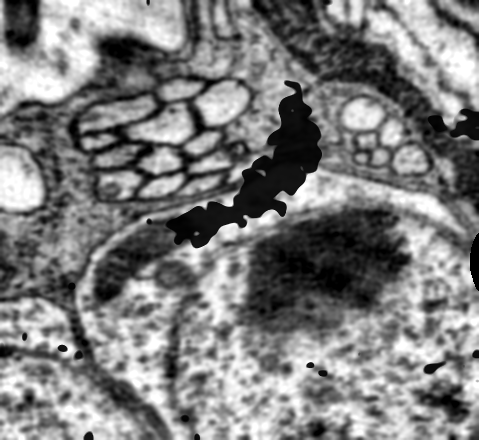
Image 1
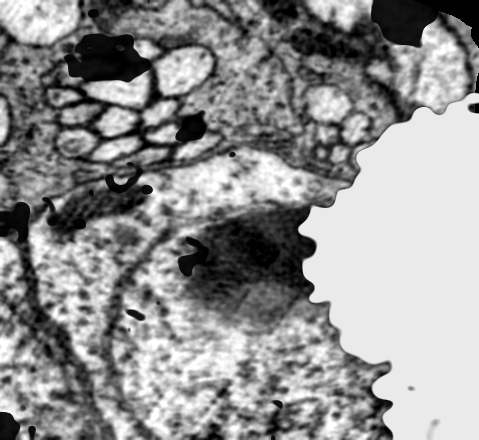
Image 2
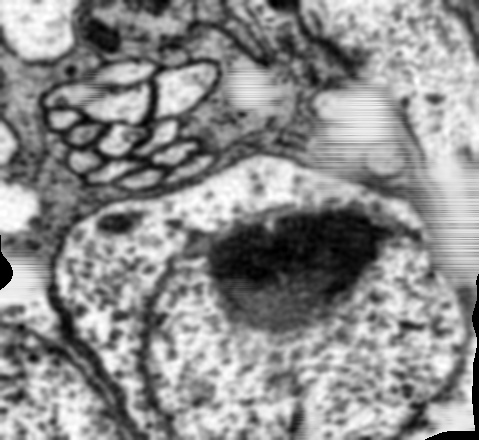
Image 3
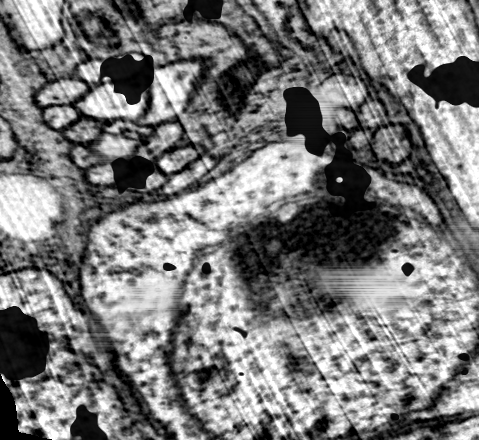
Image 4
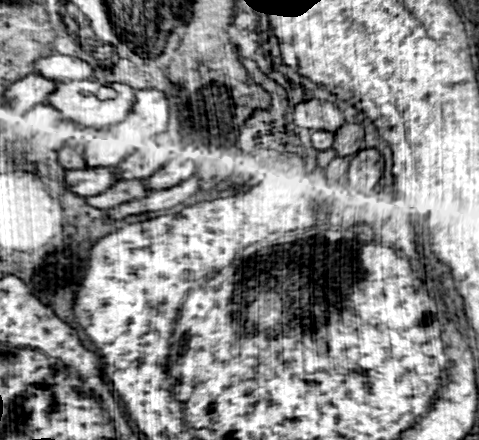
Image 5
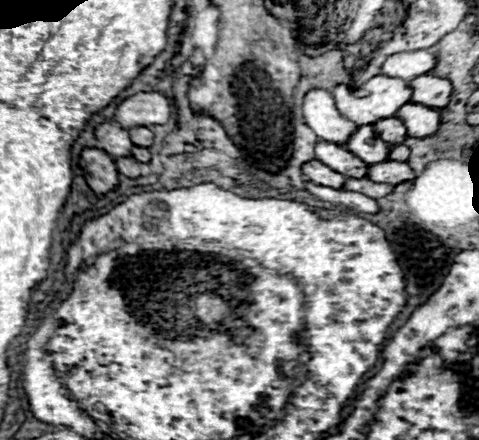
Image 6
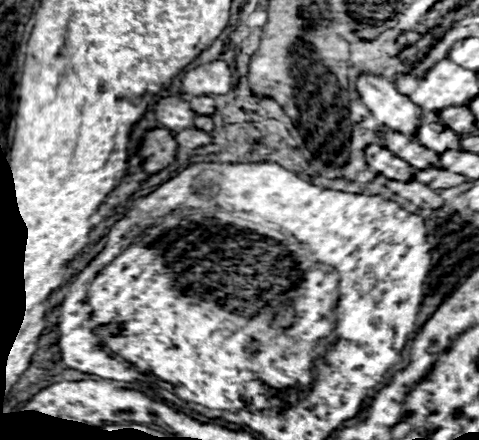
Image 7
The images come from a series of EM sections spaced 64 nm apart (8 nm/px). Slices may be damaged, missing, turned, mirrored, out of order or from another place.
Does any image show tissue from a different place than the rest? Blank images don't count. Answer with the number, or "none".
none

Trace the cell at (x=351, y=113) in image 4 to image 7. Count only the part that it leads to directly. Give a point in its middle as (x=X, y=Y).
(x=206, y=106)

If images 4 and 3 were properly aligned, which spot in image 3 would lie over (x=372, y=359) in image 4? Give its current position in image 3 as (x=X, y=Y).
(x=347, y=381)

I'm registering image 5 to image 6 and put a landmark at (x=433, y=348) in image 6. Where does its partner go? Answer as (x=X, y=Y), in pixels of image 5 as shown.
(x=54, y=370)

